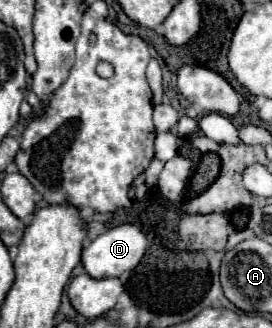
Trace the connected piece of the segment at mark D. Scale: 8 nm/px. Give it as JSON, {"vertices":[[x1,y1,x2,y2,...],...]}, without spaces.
{"vertices":[[122,223,98,235,82,249,82,265,92,277,120,277,138,265,146,245,148,239,142,229]]}

